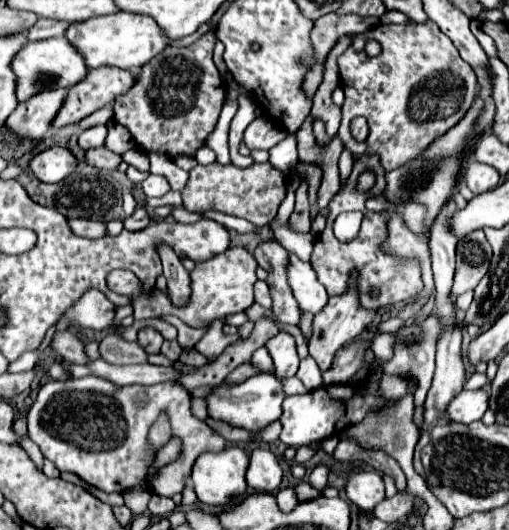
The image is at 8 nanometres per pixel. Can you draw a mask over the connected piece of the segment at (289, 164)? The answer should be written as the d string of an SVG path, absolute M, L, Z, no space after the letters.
M288 135L286 139L282 139L278 145L274 145L270 149L270 163L284 171L284 173L294 173L296 163L298 163L298 143L296 143L296 135Z

